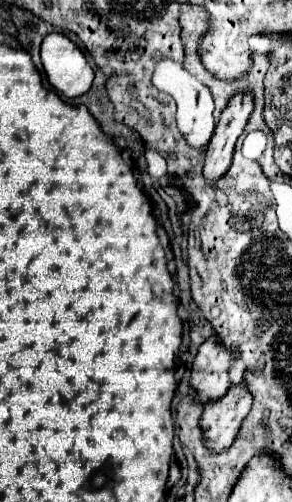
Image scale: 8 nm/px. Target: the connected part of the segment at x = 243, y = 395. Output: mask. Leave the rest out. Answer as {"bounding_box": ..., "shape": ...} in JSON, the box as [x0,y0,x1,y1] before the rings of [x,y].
{"bounding_box":[201,383,253,451],"shape":[[[245,383],[233,385],[227,395],[205,405],[201,427],[205,429],[205,437],[213,451],[223,451],[233,443],[251,405],[253,395],[247,391]]]}

